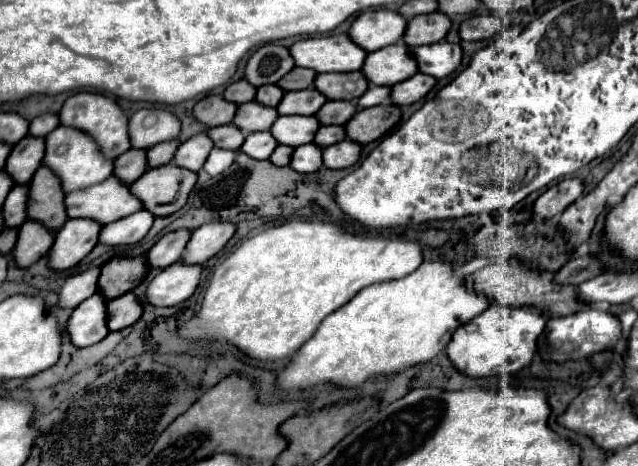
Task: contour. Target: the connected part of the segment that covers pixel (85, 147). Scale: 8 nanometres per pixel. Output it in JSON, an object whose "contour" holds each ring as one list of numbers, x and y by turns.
{"contour":[[56,127,50,135,46,135,44,143,46,143,46,151,44,151,42,165,48,167,60,179,64,195,78,191,78,189,92,187,110,177,110,169,114,161,106,161,106,157,98,153,98,147,94,145,94,141,90,141,90,137,86,137,84,133,78,133,76,129]]}

